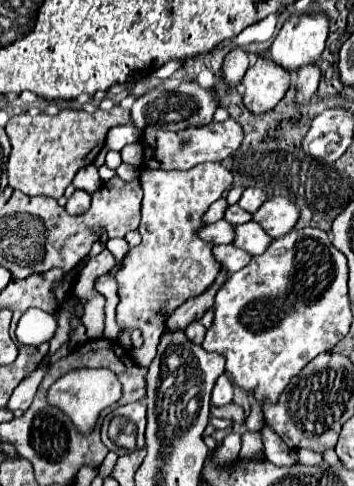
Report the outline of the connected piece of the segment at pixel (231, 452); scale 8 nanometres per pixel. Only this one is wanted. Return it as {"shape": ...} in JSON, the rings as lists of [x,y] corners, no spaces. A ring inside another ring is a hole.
{"shape":[[[230,433],[230,435],[224,439],[222,447],[212,453],[212,459],[214,459],[218,465],[228,467],[232,461],[236,461],[240,447],[242,447],[242,435],[240,435],[240,433]]]}

